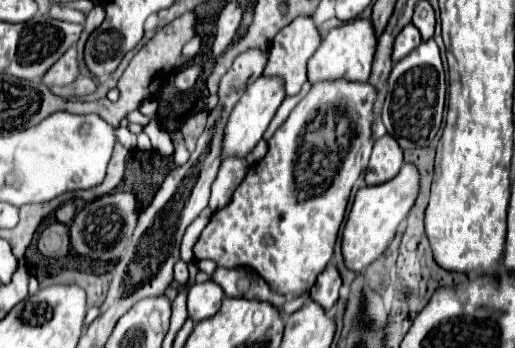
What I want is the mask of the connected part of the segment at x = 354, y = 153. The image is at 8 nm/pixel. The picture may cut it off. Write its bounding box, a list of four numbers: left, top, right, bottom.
[194,80,376,298]

